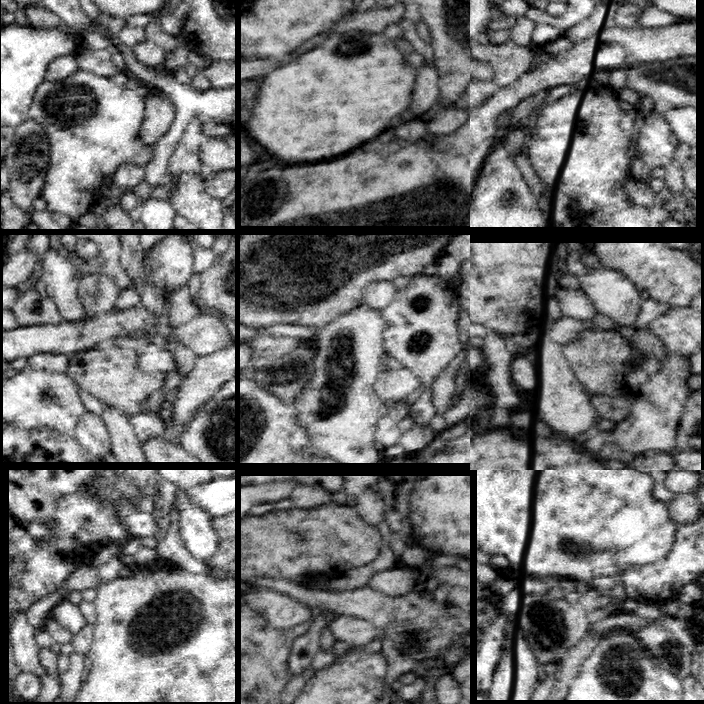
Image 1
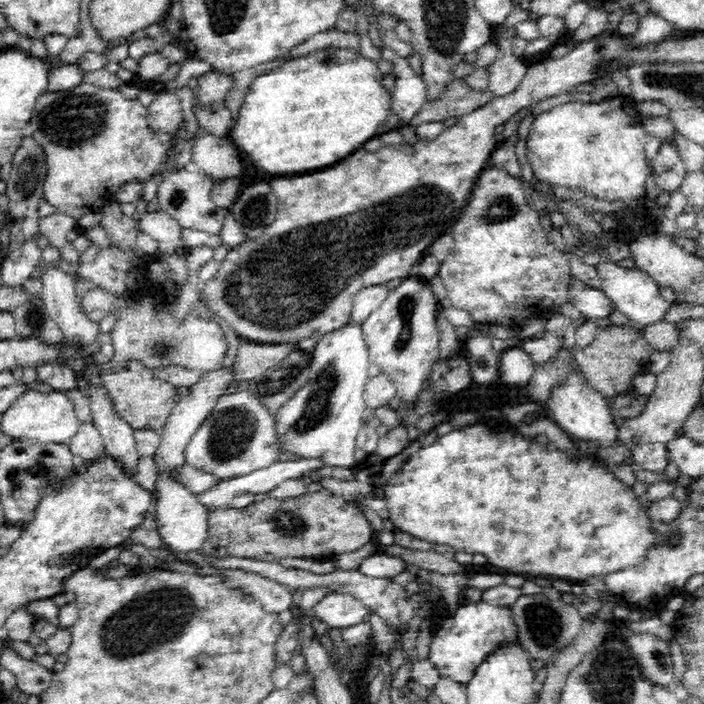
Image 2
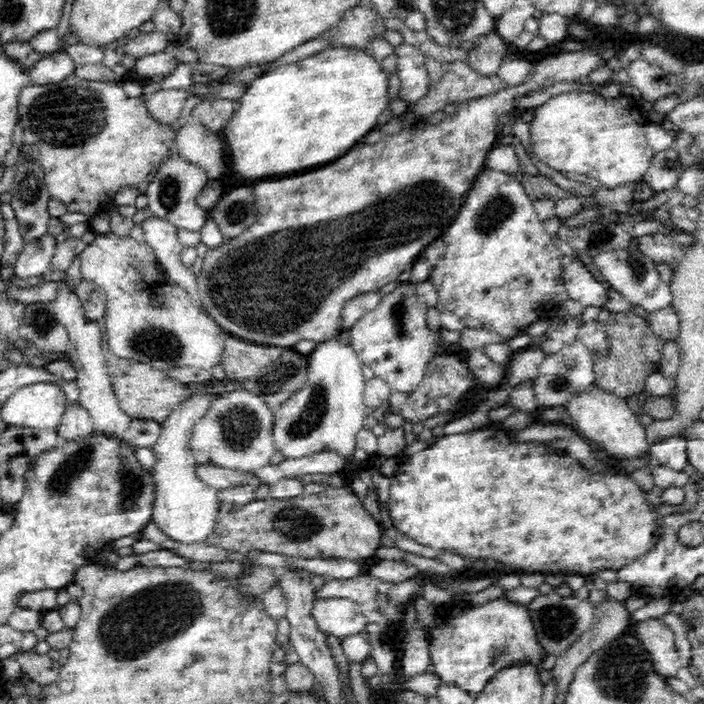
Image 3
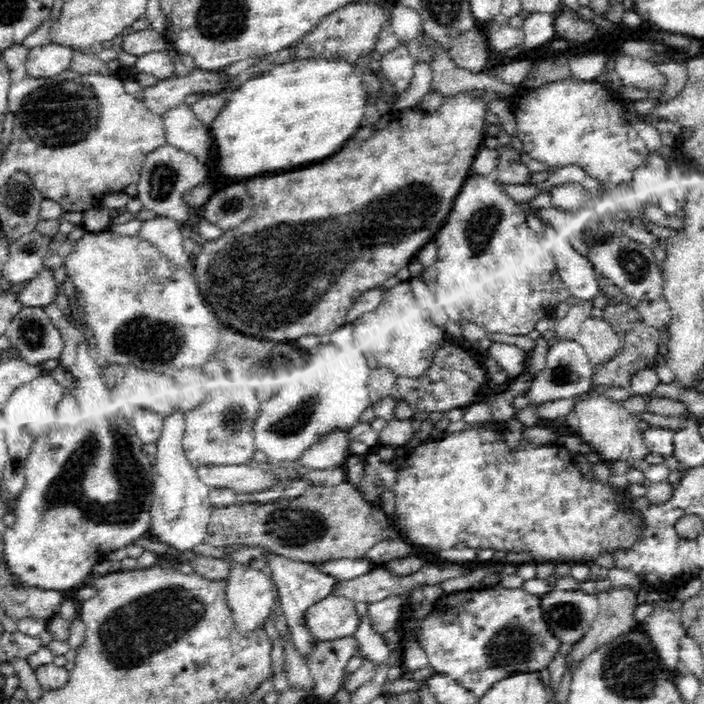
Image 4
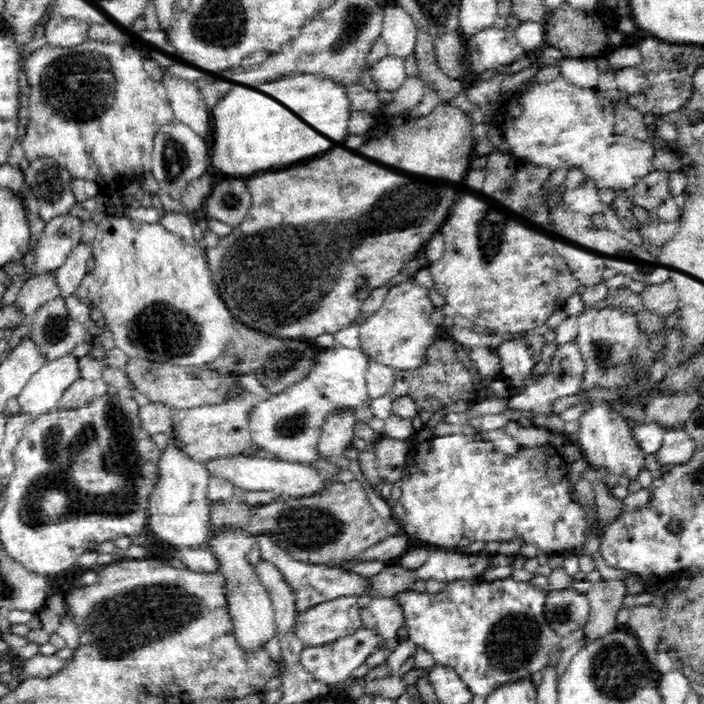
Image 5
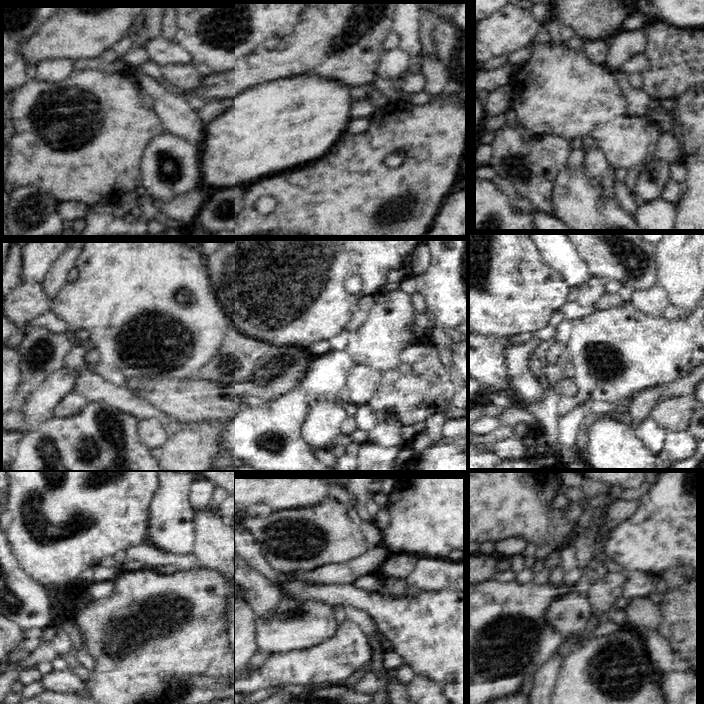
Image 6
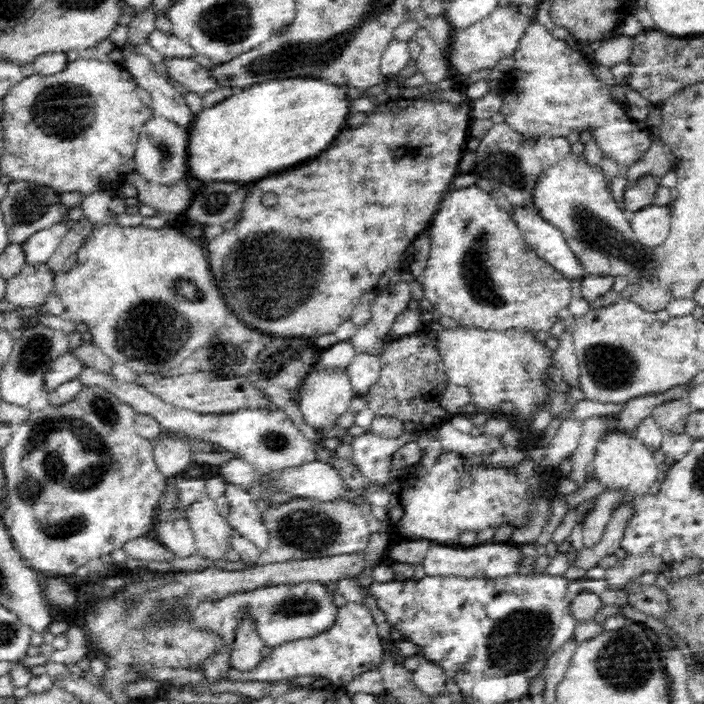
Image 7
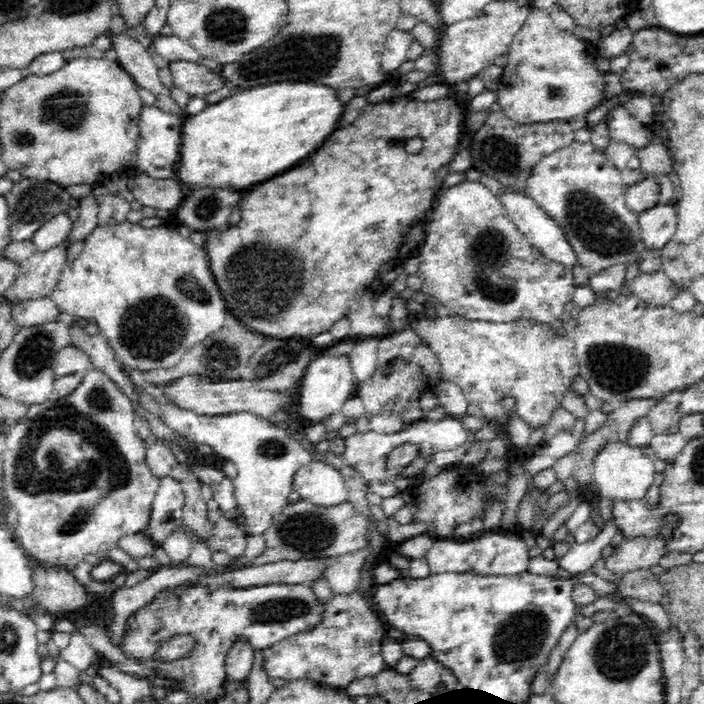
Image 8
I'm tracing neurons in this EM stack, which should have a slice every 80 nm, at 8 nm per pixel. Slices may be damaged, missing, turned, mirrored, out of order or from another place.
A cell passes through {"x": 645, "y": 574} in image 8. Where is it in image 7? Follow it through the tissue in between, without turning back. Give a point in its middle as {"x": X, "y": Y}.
{"x": 652, "y": 601}

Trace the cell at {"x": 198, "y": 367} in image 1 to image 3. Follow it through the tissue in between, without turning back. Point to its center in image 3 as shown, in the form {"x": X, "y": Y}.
{"x": 186, "y": 509}

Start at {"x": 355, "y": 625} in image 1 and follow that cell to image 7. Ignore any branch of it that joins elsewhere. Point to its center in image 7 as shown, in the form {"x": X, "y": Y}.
{"x": 283, "y": 613}

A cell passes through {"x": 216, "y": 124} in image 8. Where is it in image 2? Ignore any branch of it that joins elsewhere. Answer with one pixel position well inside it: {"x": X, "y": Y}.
{"x": 308, "y": 115}

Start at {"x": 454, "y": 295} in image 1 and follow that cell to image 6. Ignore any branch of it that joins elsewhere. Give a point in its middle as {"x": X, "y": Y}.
{"x": 379, "y": 344}

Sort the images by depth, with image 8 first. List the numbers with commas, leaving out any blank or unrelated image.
8, 7, 6, 5, 4, 3, 2, 1

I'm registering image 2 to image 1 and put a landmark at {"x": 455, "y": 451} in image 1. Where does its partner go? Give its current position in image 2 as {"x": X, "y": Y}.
{"x": 431, "y": 458}

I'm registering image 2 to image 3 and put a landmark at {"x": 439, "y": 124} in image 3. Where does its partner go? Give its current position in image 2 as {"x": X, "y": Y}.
{"x": 434, "y": 131}

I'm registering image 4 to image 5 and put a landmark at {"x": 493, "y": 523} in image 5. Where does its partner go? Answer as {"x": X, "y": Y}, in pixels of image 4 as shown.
{"x": 496, "y": 525}

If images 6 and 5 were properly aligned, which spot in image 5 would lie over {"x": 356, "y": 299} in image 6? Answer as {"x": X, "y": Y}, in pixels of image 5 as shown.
{"x": 362, "y": 293}

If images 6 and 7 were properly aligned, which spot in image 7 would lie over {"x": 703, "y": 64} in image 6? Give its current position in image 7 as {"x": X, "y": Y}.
{"x": 696, "y": 70}

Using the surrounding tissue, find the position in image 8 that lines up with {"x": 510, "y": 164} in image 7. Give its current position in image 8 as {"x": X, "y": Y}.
{"x": 513, "y": 158}

